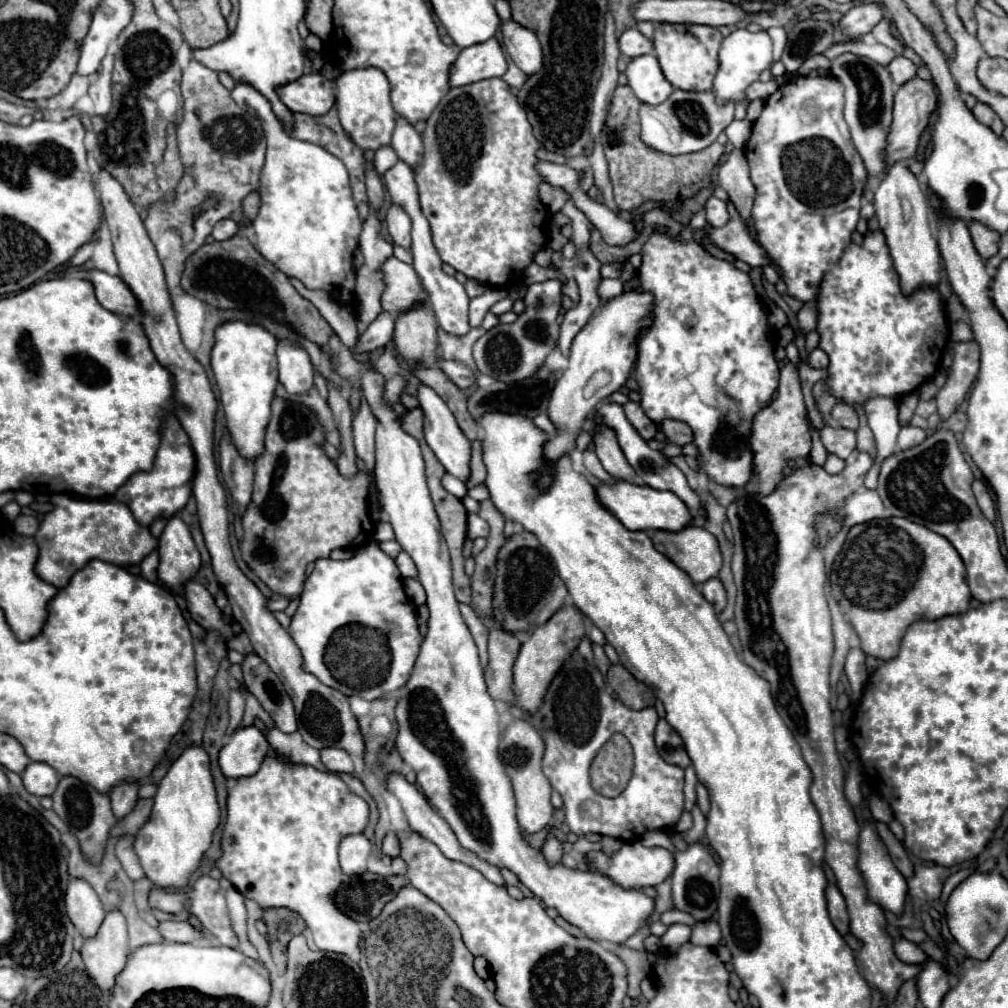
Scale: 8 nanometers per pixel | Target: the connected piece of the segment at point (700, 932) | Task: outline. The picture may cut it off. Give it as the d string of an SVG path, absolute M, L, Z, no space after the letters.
M698 920L696 932L692 934L692 942L696 944L704 944L704 946L718 946L718 942L722 940L722 932L716 920L708 920L708 924L704 920Z

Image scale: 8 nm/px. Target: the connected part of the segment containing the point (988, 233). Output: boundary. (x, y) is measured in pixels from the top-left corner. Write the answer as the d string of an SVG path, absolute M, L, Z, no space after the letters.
M972 220L968 222L968 230L970 230L970 236L972 236L972 242L978 250L978 254L986 260L990 256L994 256L1000 248L1000 234L996 230L990 230L988 226Z

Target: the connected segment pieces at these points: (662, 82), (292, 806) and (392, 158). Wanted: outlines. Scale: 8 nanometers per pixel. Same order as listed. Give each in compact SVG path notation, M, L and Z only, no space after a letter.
M654 54L632 58L626 68L626 76L634 94L646 104L662 104L674 92Z
M266 756L260 770L254 774L254 776L248 776L248 778L238 778L234 788L228 792L228 800L226 800L226 824L224 824L224 832L222 832L222 856L216 860L216 868L222 872L222 876L226 880L232 882L232 886L244 894L246 898L252 898L256 900L262 908L288 908L296 914L300 914L304 918L304 922L308 924L308 928L312 930L314 934L314 942L320 950L326 950L326 952L336 952L336 954L354 954L356 948L358 948L358 942L360 942L360 928L354 920L350 920L348 916L340 914L336 910L336 906L332 906L332 892L340 886L342 882L342 870L340 870L340 864L338 864L338 844L340 840L346 836L346 834L358 834L366 828L368 824L368 804L352 794L348 790L348 786L340 780L338 774L332 774L332 772L320 772L312 766L298 766L298 764L284 764L278 756Z
M382 146L376 150L376 156L374 156L374 166L380 174L384 174L388 168L392 168L394 164L398 162L398 156L396 152L390 148L390 146Z

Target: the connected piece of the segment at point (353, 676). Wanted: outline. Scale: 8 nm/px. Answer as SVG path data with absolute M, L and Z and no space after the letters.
M376 542L358 548L348 560L316 560L314 570L304 582L300 606L292 616L288 632L302 652L306 672L312 672L322 684L336 688L344 696L358 694L366 700L376 700L384 692L398 690L406 684L422 642L416 610L412 600L404 594L402 576L394 560L384 554Z

